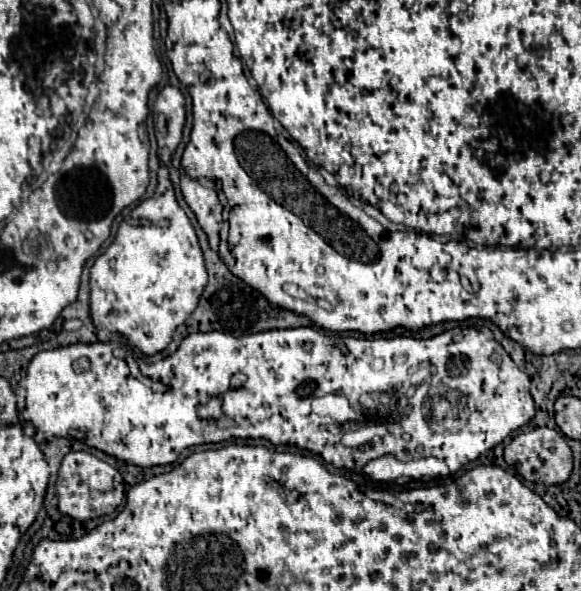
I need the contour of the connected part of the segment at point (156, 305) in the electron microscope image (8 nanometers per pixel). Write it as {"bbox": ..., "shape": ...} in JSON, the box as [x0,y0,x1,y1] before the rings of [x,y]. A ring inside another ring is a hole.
{"bbox":[90,85,208,355],"shape":[[[172,85],[162,87],[154,101],[154,125],[160,159],[158,187],[150,199],[140,201],[132,209],[132,223],[126,219],[120,223],[116,239],[90,269],[92,323],[126,337],[144,355],[156,355],[170,345],[174,331],[196,309],[208,283],[196,231],[186,211],[176,201],[166,165],[182,139],[184,119],[184,95],[180,89]]]}

